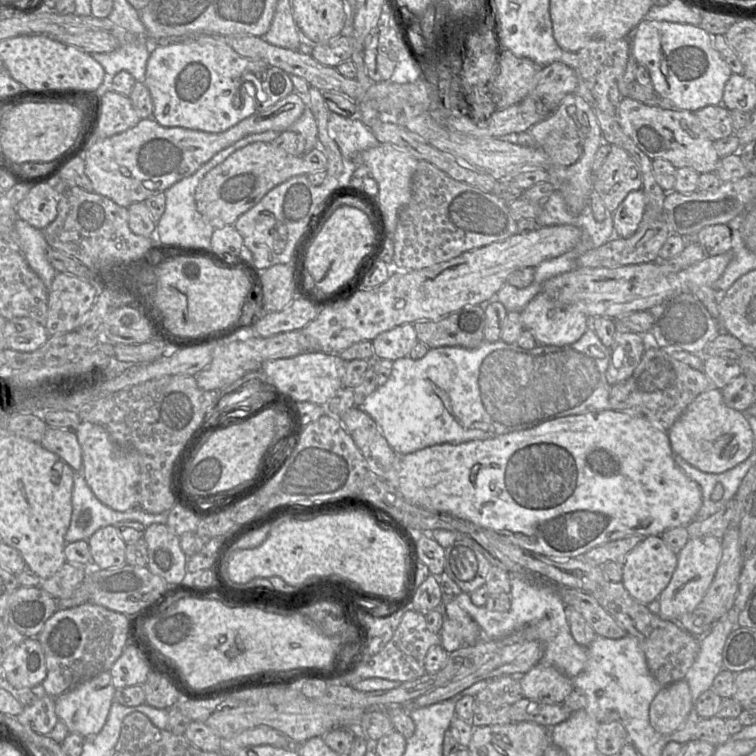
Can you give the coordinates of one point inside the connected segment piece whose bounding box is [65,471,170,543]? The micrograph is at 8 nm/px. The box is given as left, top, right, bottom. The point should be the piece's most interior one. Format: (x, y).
(89, 514)

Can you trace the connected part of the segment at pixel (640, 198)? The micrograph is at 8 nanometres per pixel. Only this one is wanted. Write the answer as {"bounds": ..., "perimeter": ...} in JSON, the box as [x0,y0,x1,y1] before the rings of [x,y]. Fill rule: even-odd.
{"bounds":[612,190,645,237],"perimeter":[[[643,190],[630,192],[612,213],[615,237],[631,237],[638,229],[644,210],[645,195]]]}

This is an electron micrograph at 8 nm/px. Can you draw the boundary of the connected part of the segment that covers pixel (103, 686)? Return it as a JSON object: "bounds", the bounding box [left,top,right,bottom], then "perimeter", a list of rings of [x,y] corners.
{"bounds":[56,671,115,737],"perimeter":[[[104,671],[56,697],[56,715],[65,723],[69,733],[76,733],[83,737],[96,735],[106,723],[112,702],[114,701],[115,690],[110,672]]]}

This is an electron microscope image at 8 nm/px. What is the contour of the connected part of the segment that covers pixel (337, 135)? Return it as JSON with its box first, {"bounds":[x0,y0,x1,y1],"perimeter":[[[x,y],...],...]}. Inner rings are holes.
{"bounds":[328,112,380,166],"perimeter":[[[330,112],[328,127],[348,165],[356,166],[361,152],[380,144],[359,117],[343,117]]]}

